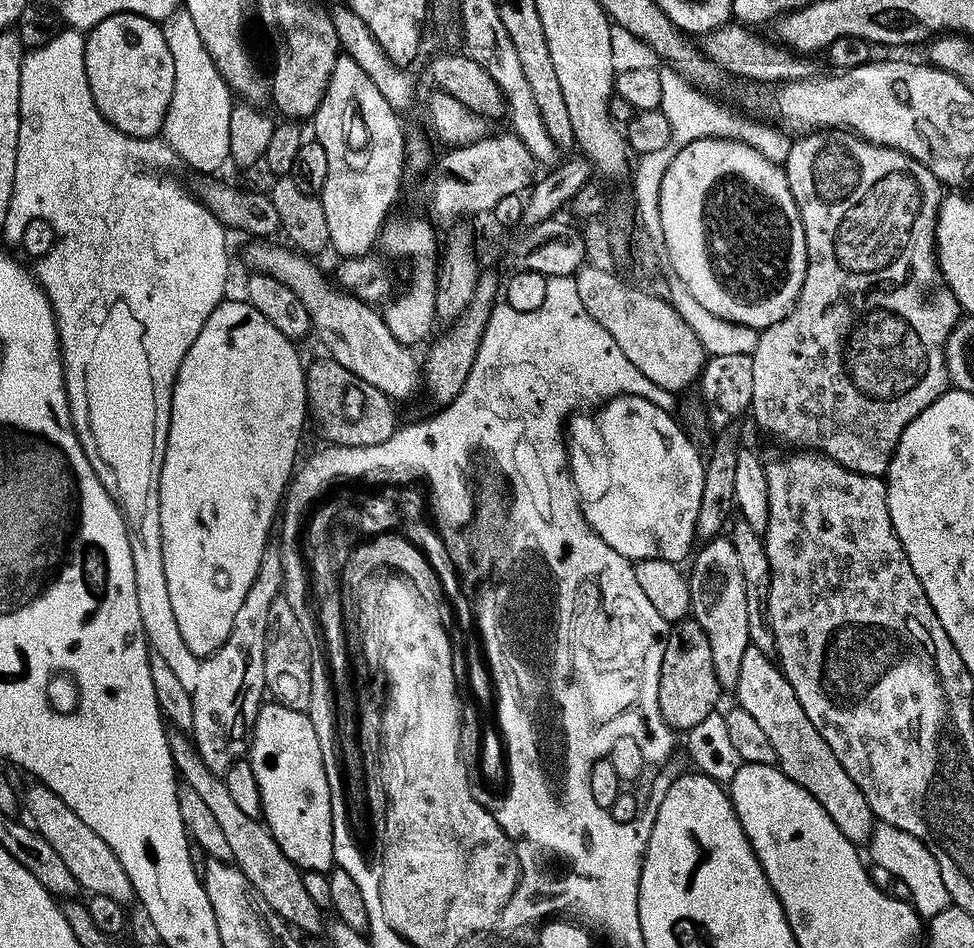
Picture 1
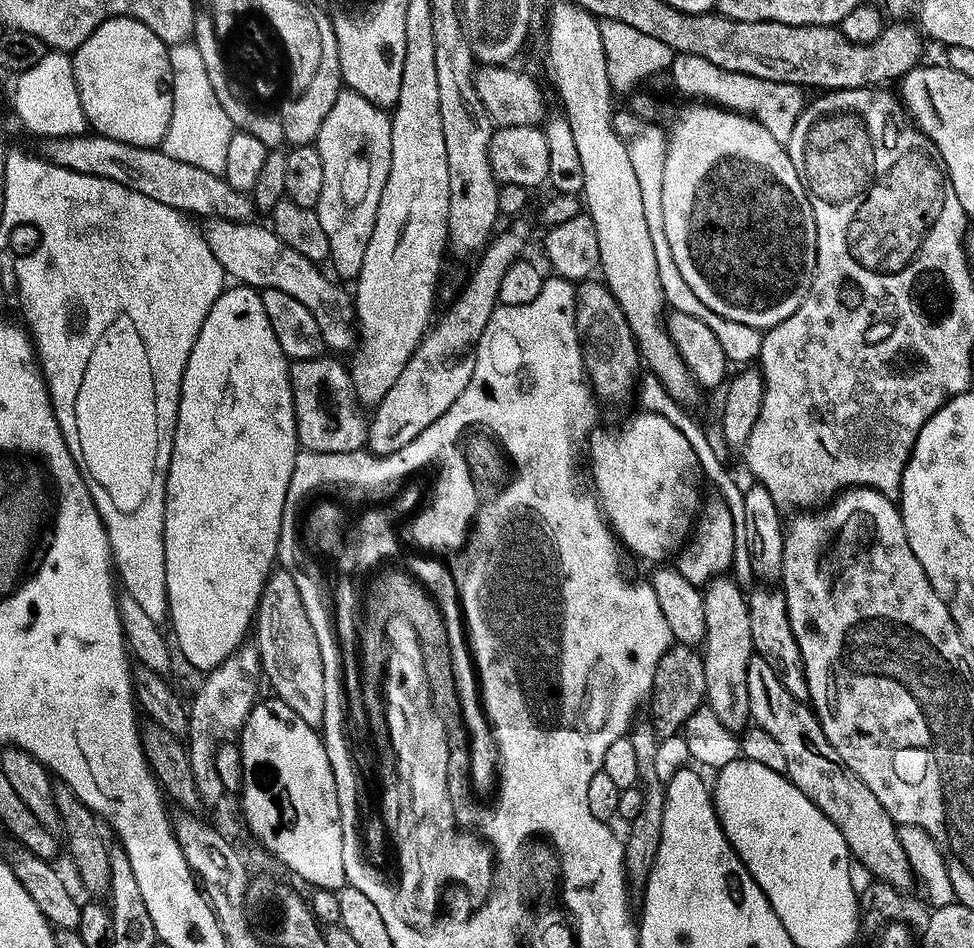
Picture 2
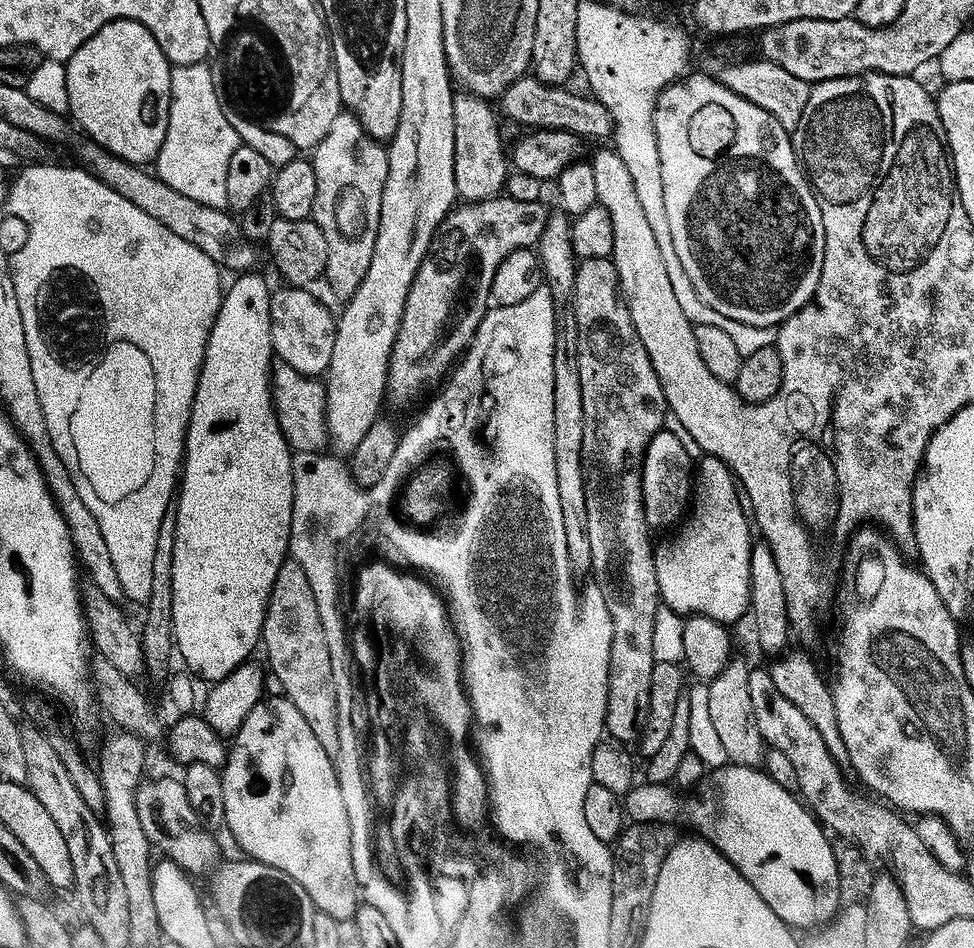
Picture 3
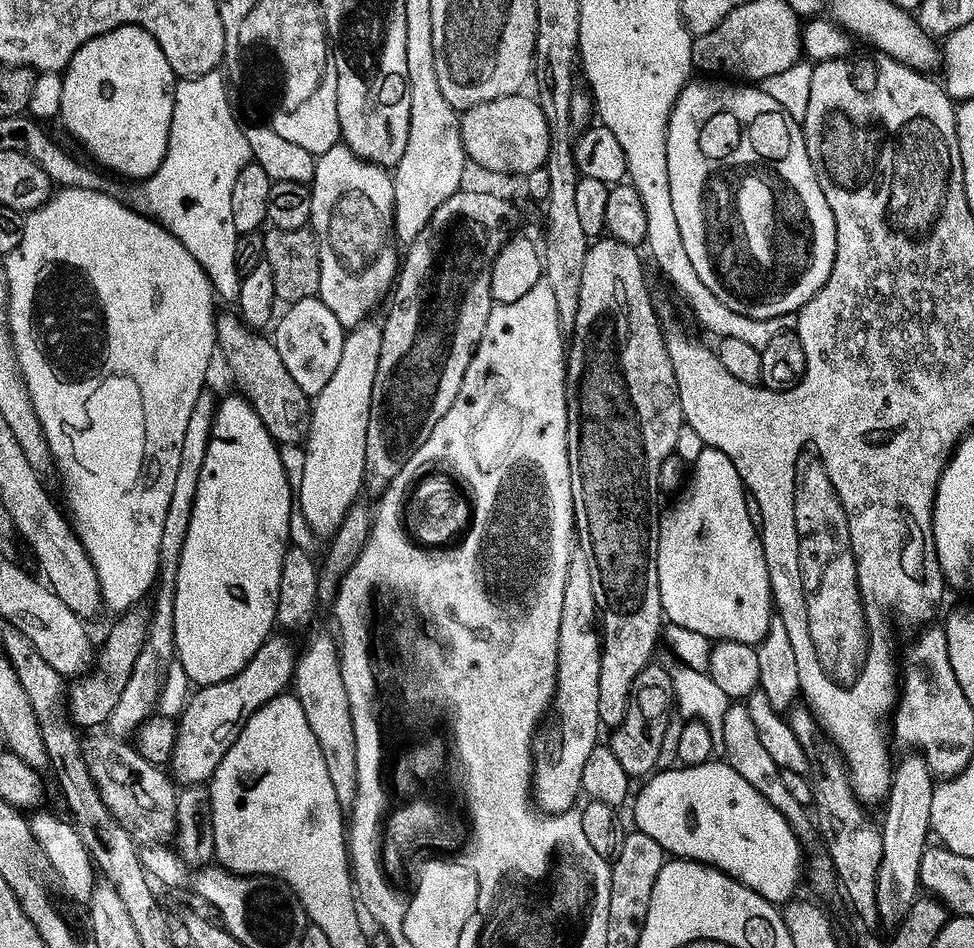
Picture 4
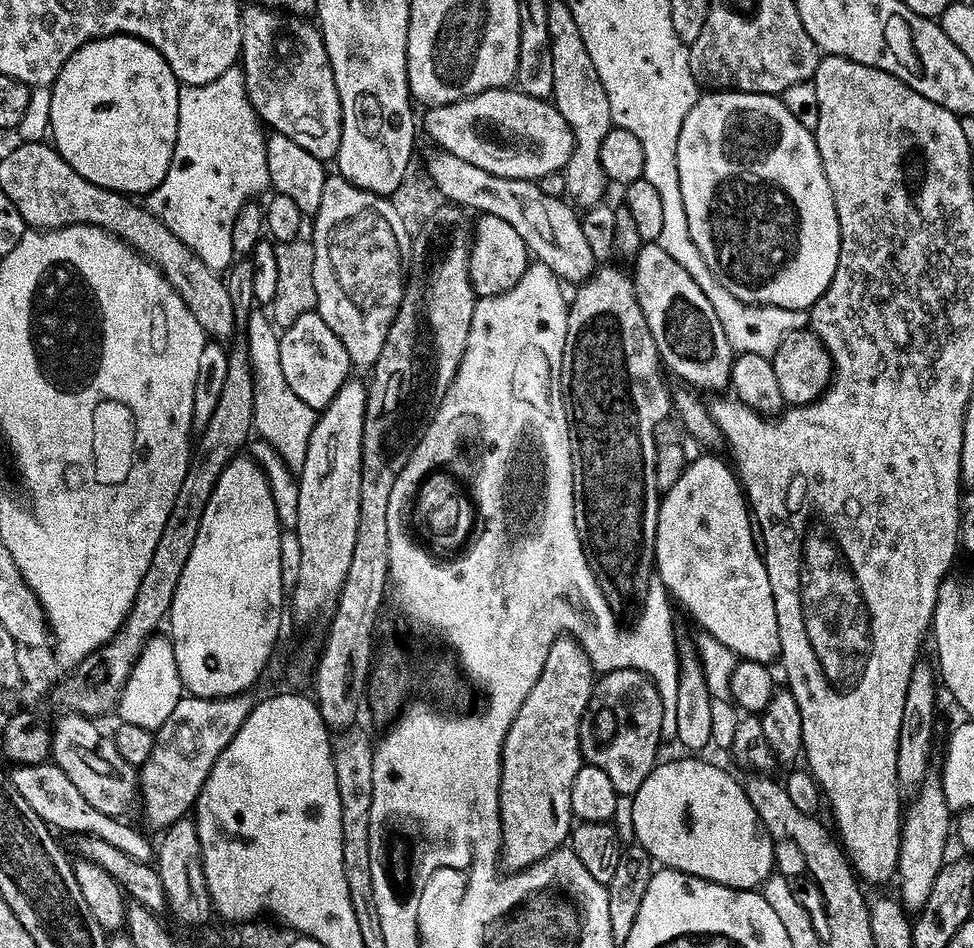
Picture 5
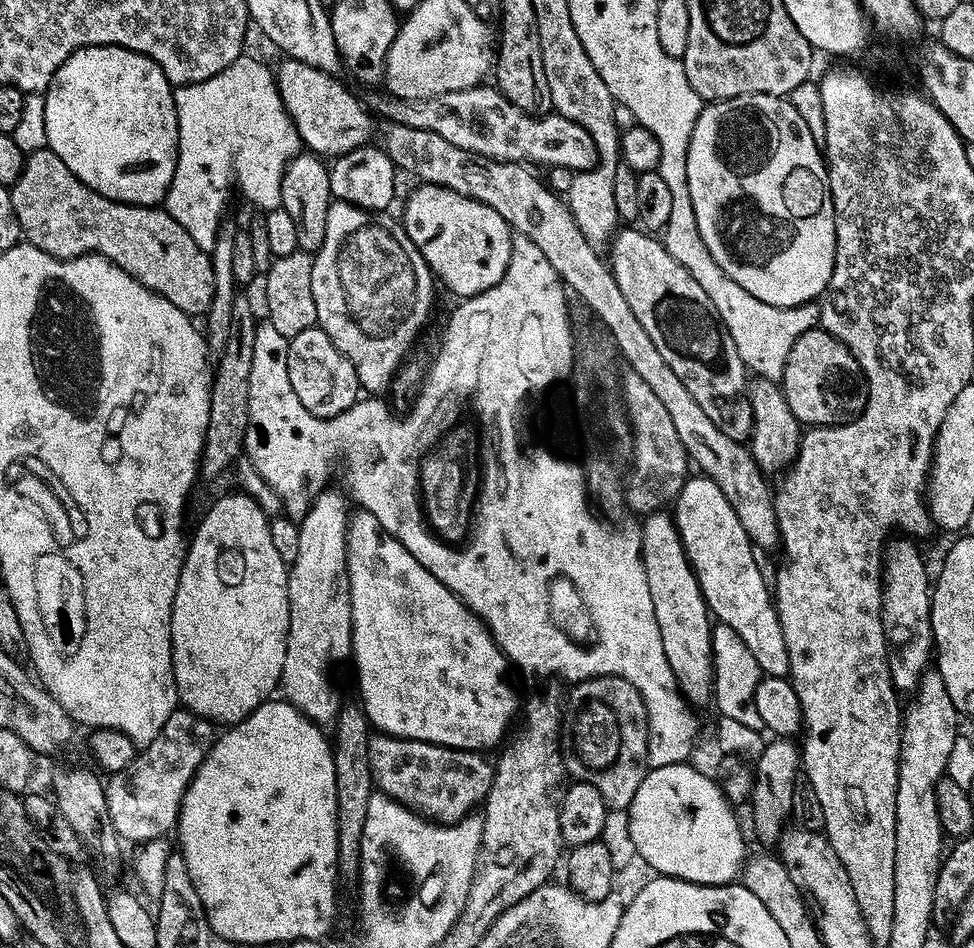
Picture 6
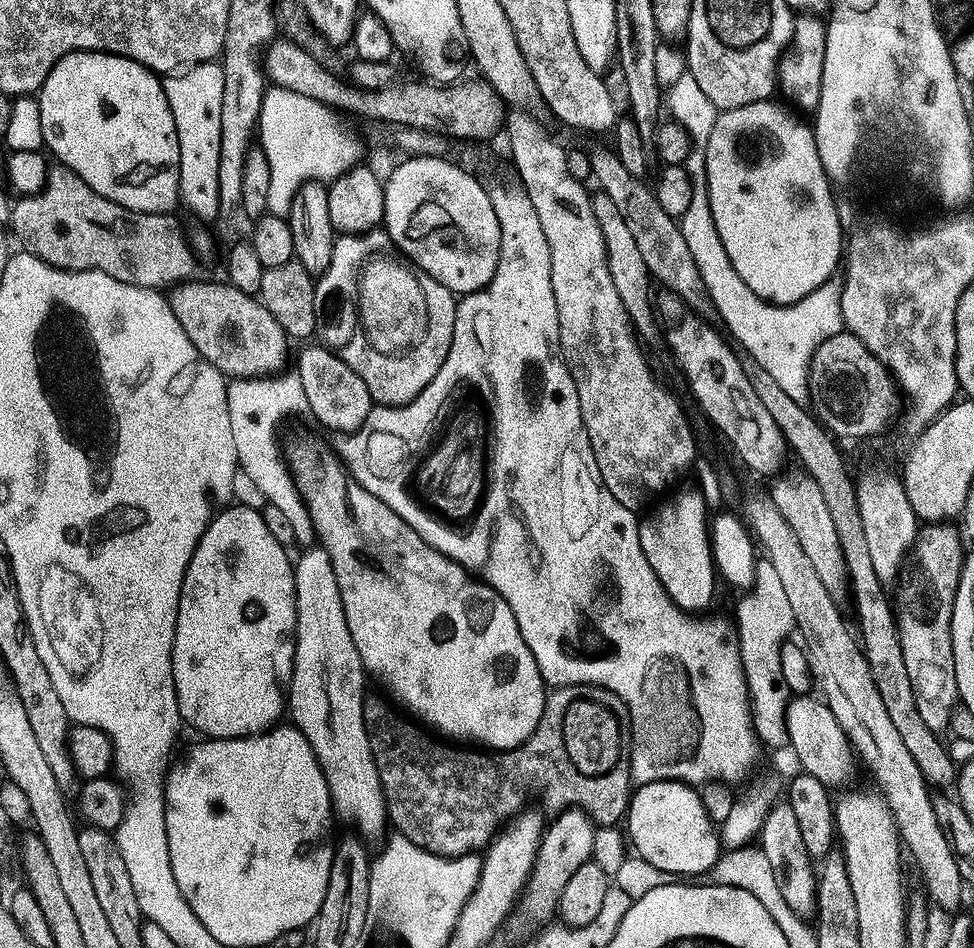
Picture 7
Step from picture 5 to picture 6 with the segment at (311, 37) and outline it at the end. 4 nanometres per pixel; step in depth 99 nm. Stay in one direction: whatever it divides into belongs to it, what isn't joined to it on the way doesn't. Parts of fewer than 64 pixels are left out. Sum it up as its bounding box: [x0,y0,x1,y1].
[274,58,373,158]

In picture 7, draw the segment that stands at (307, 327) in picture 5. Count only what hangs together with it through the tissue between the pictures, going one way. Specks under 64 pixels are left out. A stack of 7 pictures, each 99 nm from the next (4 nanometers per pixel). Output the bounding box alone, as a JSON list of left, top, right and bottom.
[295,347,374,433]

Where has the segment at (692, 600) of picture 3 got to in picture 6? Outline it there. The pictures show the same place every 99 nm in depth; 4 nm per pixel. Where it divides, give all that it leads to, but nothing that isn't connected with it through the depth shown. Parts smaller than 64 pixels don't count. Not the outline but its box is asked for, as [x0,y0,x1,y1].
[674,474,790,678]

